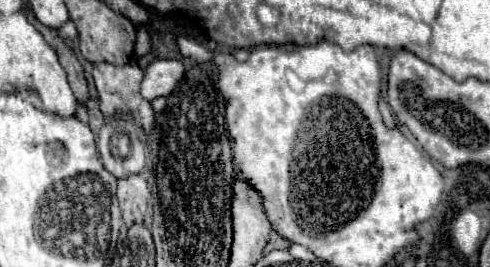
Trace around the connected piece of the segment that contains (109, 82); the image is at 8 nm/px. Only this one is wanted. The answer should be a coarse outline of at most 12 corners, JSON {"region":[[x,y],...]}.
{"region":[[97,63],[93,79],[105,117],[129,113],[145,131],[155,111],[139,93],[137,65]]}

